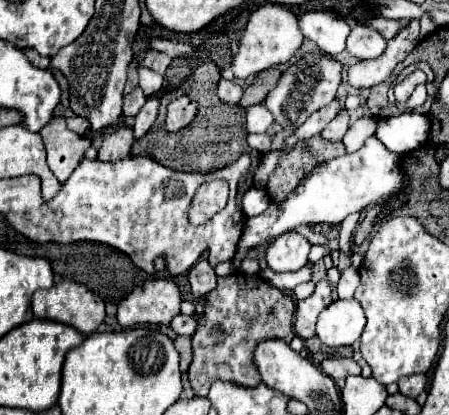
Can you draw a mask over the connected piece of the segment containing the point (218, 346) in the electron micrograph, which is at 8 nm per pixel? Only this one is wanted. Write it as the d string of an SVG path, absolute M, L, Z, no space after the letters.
M231 274L219 278L217 288L207 294L205 314L199 318L197 332L193 336L193 362L189 368L189 382L195 396L207 396L215 380L235 382L239 386L257 386L261 382L253 364L253 348L259 340L279 338L291 342L295 302L289 294L267 284L259 276Z

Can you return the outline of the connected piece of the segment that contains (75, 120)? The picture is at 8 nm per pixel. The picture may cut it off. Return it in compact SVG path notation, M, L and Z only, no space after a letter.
M71 116L71 118L67 118L67 128L79 136L85 136L89 132L89 122L81 116Z

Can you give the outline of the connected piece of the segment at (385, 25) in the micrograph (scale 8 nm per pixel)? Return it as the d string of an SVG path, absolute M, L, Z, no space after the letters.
M373 18L367 22L369 26L375 26L383 36L385 40L391 40L395 38L399 32L401 32L401 22L399 20L387 20L387 18Z

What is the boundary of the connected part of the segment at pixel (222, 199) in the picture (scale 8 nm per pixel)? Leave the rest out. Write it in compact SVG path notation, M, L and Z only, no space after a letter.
M211 180L203 184L191 202L189 220L193 224L205 224L209 216L219 212L227 204L227 194L229 194L229 186L225 180Z

